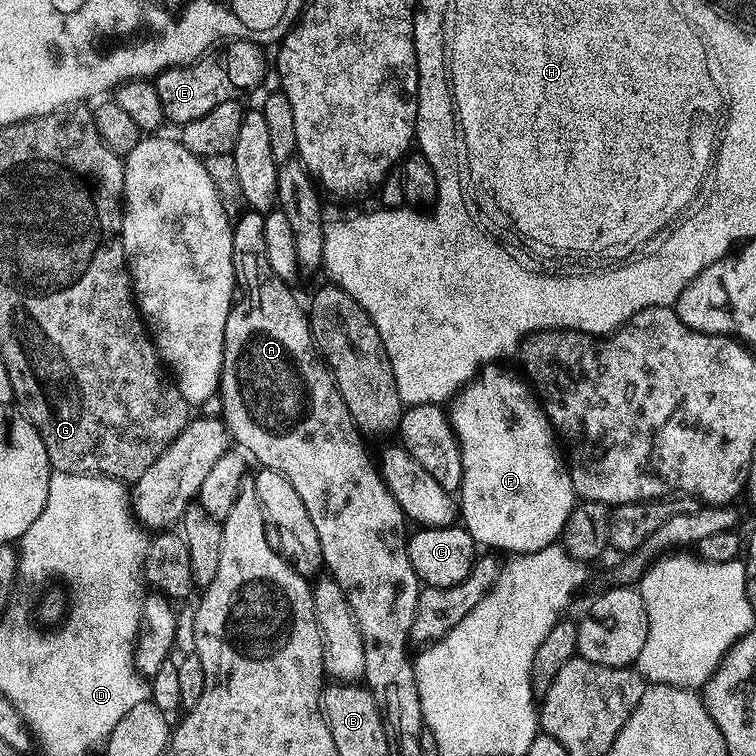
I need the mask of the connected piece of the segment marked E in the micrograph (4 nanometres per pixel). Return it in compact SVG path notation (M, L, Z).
M234 40L225 43L219 50L209 51L191 64L161 72L154 83L165 121L172 123L173 120L176 126L189 124L194 122L194 118L202 118L206 110L214 110L214 106L227 100L240 100L243 92L254 91L263 82L264 71L270 68L269 61L268 64L264 61L264 52L265 49L253 40Z

